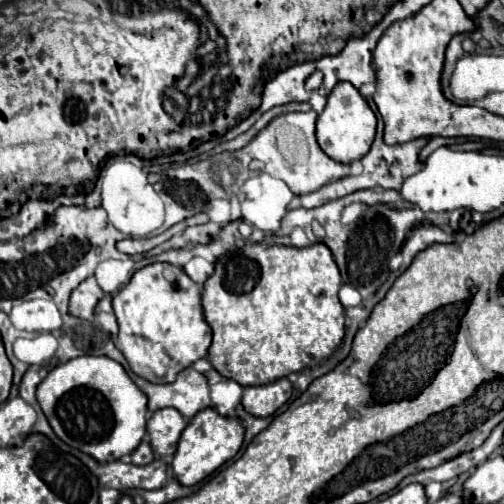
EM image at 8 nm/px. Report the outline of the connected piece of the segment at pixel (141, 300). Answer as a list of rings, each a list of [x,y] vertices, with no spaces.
[[[154,262],[132,274],[130,282],[112,298],[112,308],[120,326],[116,348],[124,354],[134,374],[148,378],[148,382],[160,382],[160,384],[172,382],[180,370],[192,366],[196,360],[208,354],[212,342],[212,330],[204,320],[200,298],[202,298],[200,286],[192,282],[180,266],[168,262]]]

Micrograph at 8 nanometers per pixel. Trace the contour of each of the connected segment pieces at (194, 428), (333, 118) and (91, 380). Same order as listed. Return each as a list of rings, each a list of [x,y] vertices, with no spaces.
[[[204,408],[184,428],[180,442],[178,442],[178,450],[172,460],[172,470],[184,486],[198,484],[204,478],[208,478],[212,472],[216,472],[222,464],[226,464],[230,458],[234,458],[242,442],[244,442],[244,426],[240,418],[236,416],[224,418],[214,408]]]
[[[338,82],[328,96],[328,104],[324,112],[318,116],[316,138],[318,138],[320,148],[332,160],[350,164],[354,160],[360,160],[370,150],[374,136],[376,136],[376,114],[350,82]]]
[[[78,356],[52,368],[38,386],[38,402],[52,430],[98,462],[114,462],[130,454],[146,434],[146,396],[108,356]]]

